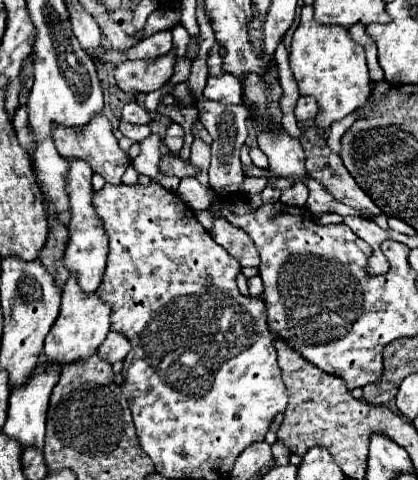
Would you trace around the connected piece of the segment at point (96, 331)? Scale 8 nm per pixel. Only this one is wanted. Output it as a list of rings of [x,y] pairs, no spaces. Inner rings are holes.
[[[68,278],[68,282],[64,284],[64,292],[62,292],[62,306],[60,306],[58,320],[54,322],[50,334],[44,340],[44,354],[48,362],[72,364],[76,360],[86,360],[92,354],[96,354],[98,346],[110,332],[110,312],[112,312],[110,304],[100,300],[100,296],[96,296],[94,292],[86,294],[76,284],[76,280]]]

